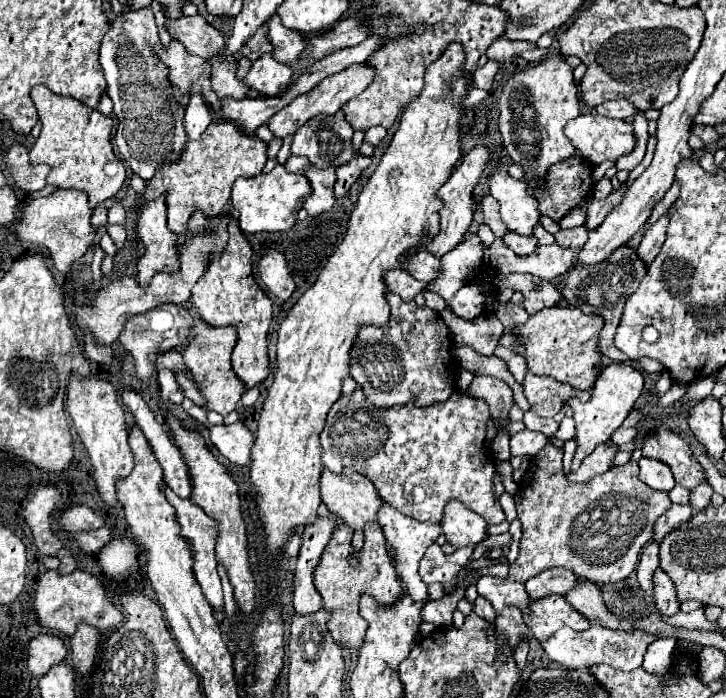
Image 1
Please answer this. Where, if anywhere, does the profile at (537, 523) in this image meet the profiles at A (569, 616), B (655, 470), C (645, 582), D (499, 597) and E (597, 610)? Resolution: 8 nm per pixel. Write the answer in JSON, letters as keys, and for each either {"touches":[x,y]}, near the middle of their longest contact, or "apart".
{"A":"apart","B":{"touches":[647,483]},"C":{"touches":[641,551]},"D":{"touches":[515,581]},"E":{"touches":[590,581]}}

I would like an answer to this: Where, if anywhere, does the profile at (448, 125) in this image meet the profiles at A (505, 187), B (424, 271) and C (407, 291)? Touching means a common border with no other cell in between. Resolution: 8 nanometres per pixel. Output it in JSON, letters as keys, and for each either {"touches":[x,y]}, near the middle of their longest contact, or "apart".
{"A":"apart","B":{"touches":[408,254]},"C":{"touches":[384,276]}}

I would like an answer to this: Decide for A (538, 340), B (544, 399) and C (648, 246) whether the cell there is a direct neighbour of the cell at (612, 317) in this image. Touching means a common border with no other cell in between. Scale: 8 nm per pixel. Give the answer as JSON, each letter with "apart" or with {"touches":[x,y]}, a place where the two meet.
{"A":{"touches":[602,328]},"B":"apart","C":{"touches":[640,258]}}

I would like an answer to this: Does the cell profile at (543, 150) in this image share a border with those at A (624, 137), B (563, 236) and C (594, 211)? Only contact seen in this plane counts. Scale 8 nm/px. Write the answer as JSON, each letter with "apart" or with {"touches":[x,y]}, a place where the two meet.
{"A":{"touches":[567,137]},"B":"apart","C":"apart"}

